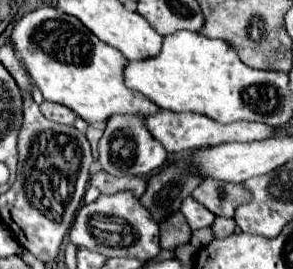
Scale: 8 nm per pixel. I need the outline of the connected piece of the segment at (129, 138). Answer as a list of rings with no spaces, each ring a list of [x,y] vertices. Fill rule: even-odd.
[[[114,114],[108,118],[106,130],[98,142],[98,152],[100,152],[98,162],[108,174],[142,176],[150,174],[152,170],[160,168],[166,162],[164,146],[156,138],[152,138],[144,120],[146,118],[142,114]]]

